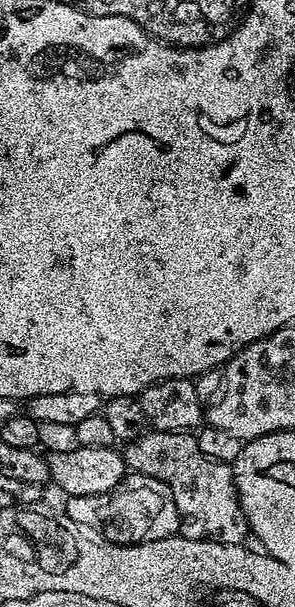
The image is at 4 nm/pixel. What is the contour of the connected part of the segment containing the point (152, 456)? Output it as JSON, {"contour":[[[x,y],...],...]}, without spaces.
{"contour":[[[148,429],[124,447],[127,448],[122,448],[121,454],[128,472],[157,477],[157,481],[169,485],[169,493],[173,493],[173,502],[179,514],[178,534],[184,535],[186,539],[229,545],[248,542],[249,528],[235,493],[232,464],[218,463],[205,457],[194,434]]]}

